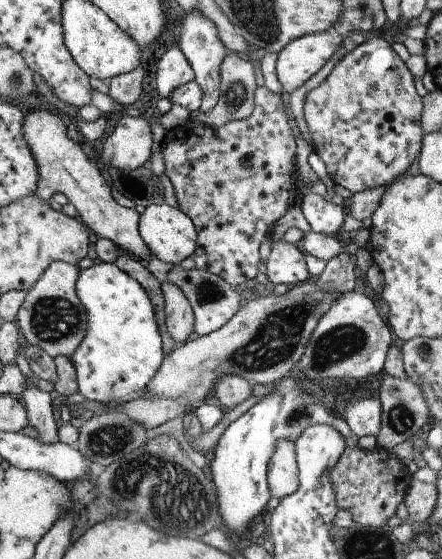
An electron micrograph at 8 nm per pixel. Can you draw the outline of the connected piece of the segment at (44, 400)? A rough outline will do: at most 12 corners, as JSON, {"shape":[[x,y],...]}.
{"shape":[[25,378],[27,427],[41,444],[55,444],[52,399]]}

